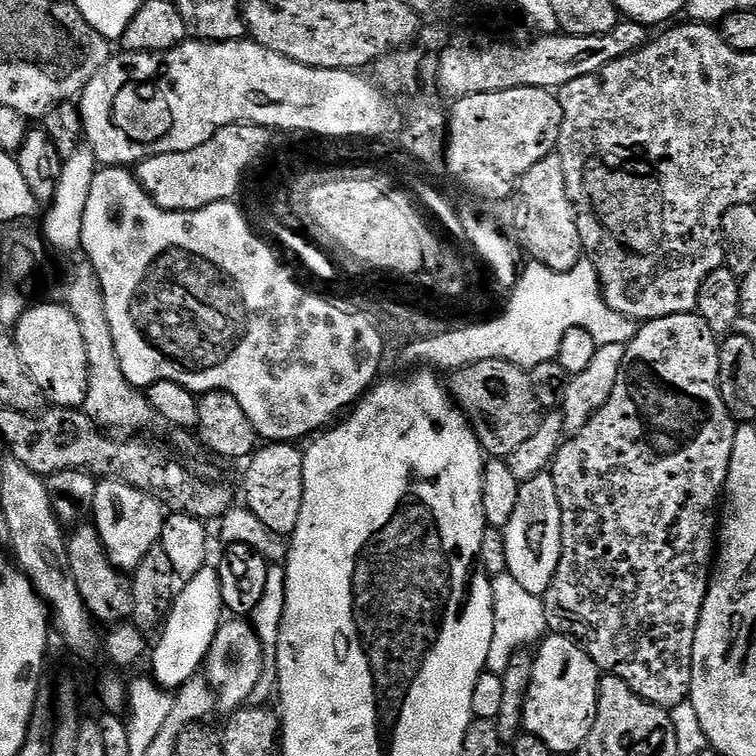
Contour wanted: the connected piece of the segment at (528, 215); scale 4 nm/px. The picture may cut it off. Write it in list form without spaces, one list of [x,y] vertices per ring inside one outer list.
[[[553,154],[530,166],[518,185],[520,201],[512,224],[516,227],[515,243],[519,251],[528,255],[529,261],[546,266],[550,270],[569,272],[582,259],[580,235],[576,225],[576,209],[573,208],[566,190],[566,174],[562,171],[562,158]]]

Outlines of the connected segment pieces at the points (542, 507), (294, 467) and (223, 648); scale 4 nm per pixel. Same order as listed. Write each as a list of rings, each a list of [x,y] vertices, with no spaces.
[[[548,472],[538,474],[534,478],[523,481],[518,494],[518,506],[514,507],[509,524],[502,529],[505,538],[507,571],[530,594],[543,596],[554,578],[554,570],[558,570],[560,551],[562,550],[562,510],[558,506],[558,494],[554,490],[554,482]]]
[[[268,442],[252,453],[247,461],[248,469],[244,472],[243,503],[274,534],[281,538],[291,537],[292,531],[298,526],[298,514],[302,514],[302,494],[304,493],[304,453],[292,442]]]
[[[228,618],[221,623],[208,651],[206,679],[216,694],[219,711],[231,714],[245,707],[263,672],[263,644],[251,623],[244,618]]]

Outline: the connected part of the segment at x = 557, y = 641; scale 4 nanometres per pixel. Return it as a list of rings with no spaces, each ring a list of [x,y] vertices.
[[[559,634],[545,635],[544,639],[539,641],[534,655],[536,657],[534,678],[530,682],[528,700],[524,703],[523,731],[542,738],[542,742],[546,742],[546,746],[550,746],[553,754],[579,753],[582,742],[586,742],[586,734],[590,734],[590,726],[594,726],[602,675],[600,667],[590,658],[590,654],[582,647],[579,640]]]

